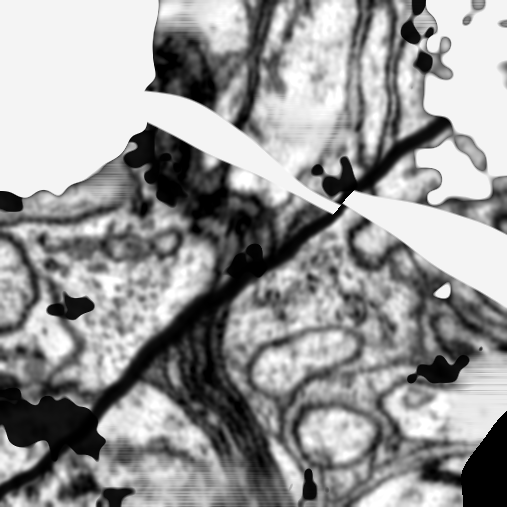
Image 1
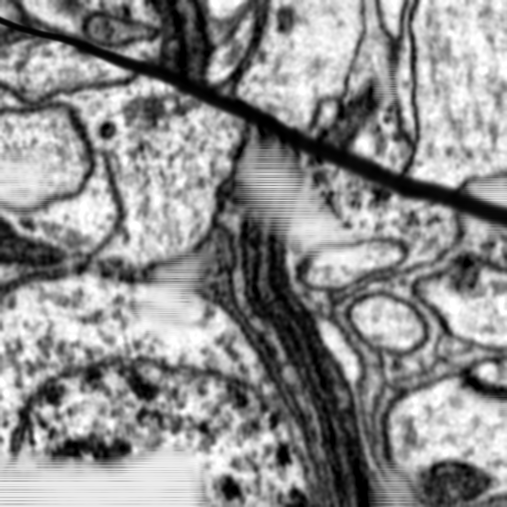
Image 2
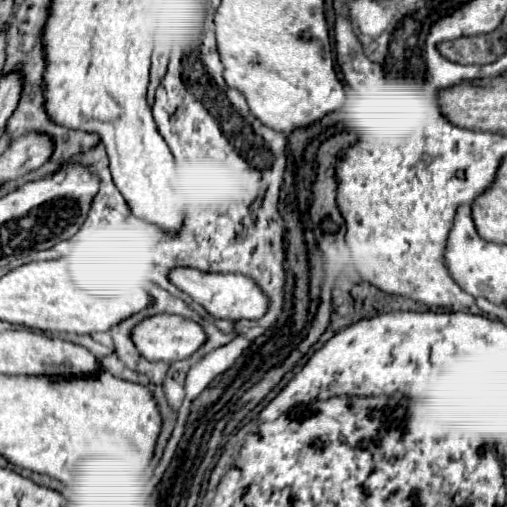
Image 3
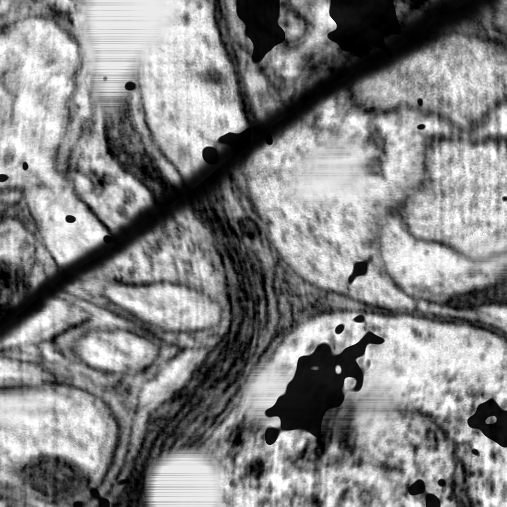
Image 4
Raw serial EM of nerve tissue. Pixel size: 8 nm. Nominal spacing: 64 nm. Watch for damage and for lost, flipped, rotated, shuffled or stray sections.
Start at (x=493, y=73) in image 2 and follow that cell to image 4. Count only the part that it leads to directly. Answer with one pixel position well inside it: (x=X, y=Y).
(x=16, y=113)

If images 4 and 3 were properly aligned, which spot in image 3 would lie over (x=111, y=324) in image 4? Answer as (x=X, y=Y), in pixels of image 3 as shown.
(x=180, y=313)

